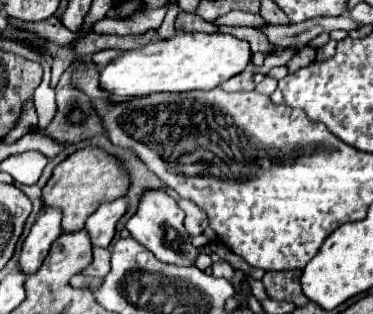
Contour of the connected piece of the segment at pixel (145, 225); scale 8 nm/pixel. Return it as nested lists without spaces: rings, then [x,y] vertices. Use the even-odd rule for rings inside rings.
[[[148,191],[148,193],[144,193],[144,197],[138,205],[138,211],[126,223],[126,229],[130,231],[130,235],[140,245],[144,245],[150,253],[154,253],[154,257],[158,257],[164,263],[190,267],[190,265],[196,263],[196,257],[200,255],[200,251],[192,245],[192,237],[188,235],[186,227],[184,227],[182,209],[176,205],[176,201],[166,191]]]

